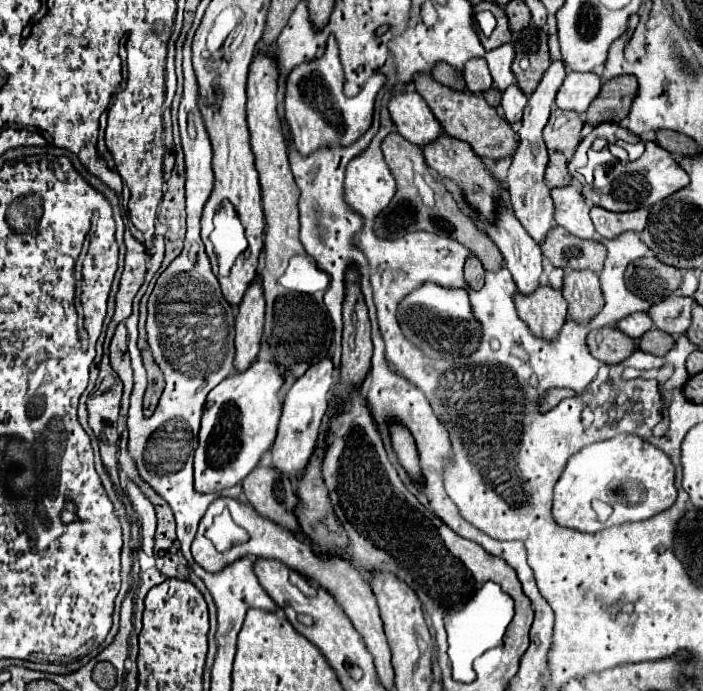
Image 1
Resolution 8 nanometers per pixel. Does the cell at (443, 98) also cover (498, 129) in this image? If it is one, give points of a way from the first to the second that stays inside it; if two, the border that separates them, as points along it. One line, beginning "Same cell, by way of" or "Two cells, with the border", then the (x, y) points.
Same cell, by way of (496, 132)

